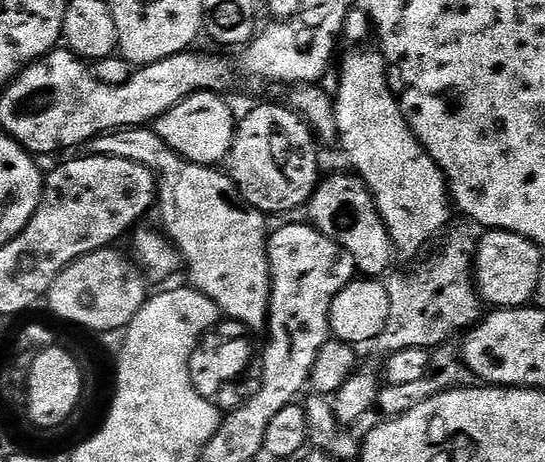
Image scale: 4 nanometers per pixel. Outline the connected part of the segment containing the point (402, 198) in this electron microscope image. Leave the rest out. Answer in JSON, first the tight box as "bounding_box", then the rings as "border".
{"bounding_box":[333,48,453,259],"border":[[[355,48],[352,49],[355,50],[352,54],[345,55],[343,67],[339,70],[339,91],[334,91],[333,94],[339,129],[337,142],[338,145],[343,145],[343,150],[351,161],[350,169],[363,179],[375,198],[379,215],[383,217],[383,223],[391,237],[394,253],[398,257],[400,254],[403,258],[418,259],[428,249],[426,246],[446,228],[447,221],[451,218],[453,206],[449,201],[447,177],[443,175],[443,170],[435,163],[433,156],[429,156],[429,152],[417,140],[410,124],[405,120],[396,91],[391,91],[391,86],[387,83],[387,59],[378,49],[363,49],[367,48]]]}

